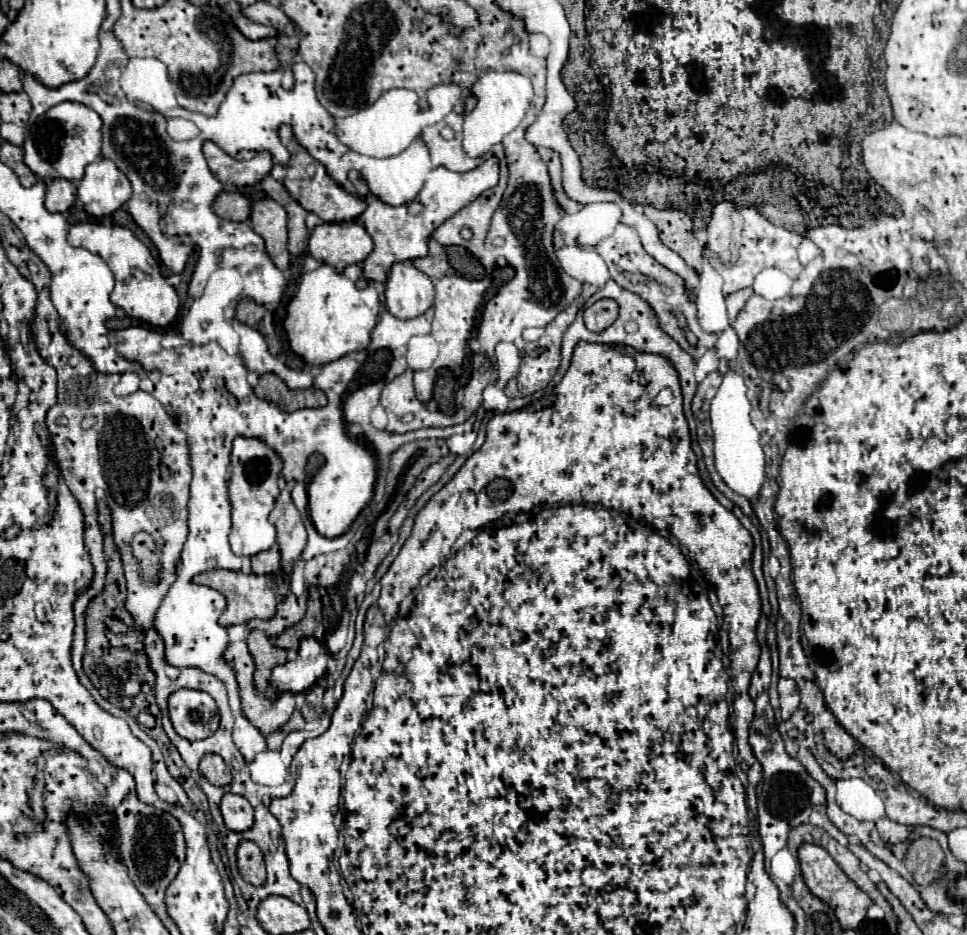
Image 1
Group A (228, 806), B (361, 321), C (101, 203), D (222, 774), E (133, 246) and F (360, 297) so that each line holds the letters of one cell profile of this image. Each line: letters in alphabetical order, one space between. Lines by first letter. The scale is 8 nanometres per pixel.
A
B F
C
D
E

